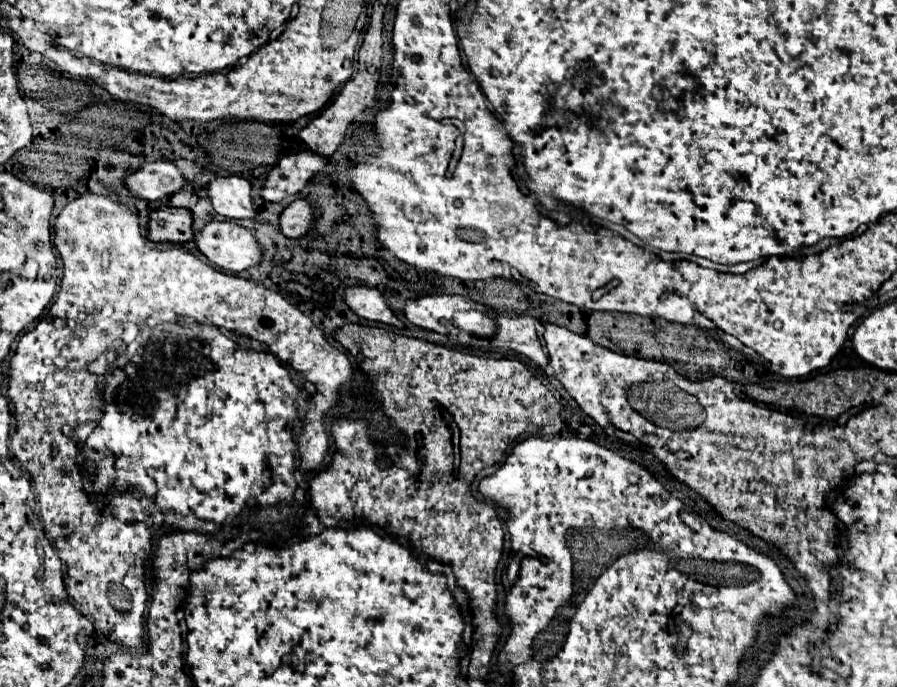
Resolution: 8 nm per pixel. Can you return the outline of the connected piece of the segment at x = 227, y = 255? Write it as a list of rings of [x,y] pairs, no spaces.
[[[212,221],[200,233],[194,243],[214,265],[240,273],[262,263],[262,245],[246,227],[234,221]]]

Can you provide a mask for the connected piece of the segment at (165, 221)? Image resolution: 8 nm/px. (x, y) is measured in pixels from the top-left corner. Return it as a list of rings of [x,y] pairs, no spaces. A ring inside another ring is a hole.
[[[160,207],[150,213],[148,231],[152,241],[188,243],[194,239],[192,213],[184,207]]]

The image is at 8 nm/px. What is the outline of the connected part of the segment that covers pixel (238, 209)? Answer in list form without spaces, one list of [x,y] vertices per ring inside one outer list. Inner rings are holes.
[[[216,177],[208,185],[208,195],[216,213],[230,219],[254,219],[258,215],[252,201],[252,183],[244,177]]]

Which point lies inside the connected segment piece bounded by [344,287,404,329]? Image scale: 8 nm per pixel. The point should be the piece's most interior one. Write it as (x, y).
(369, 303)

